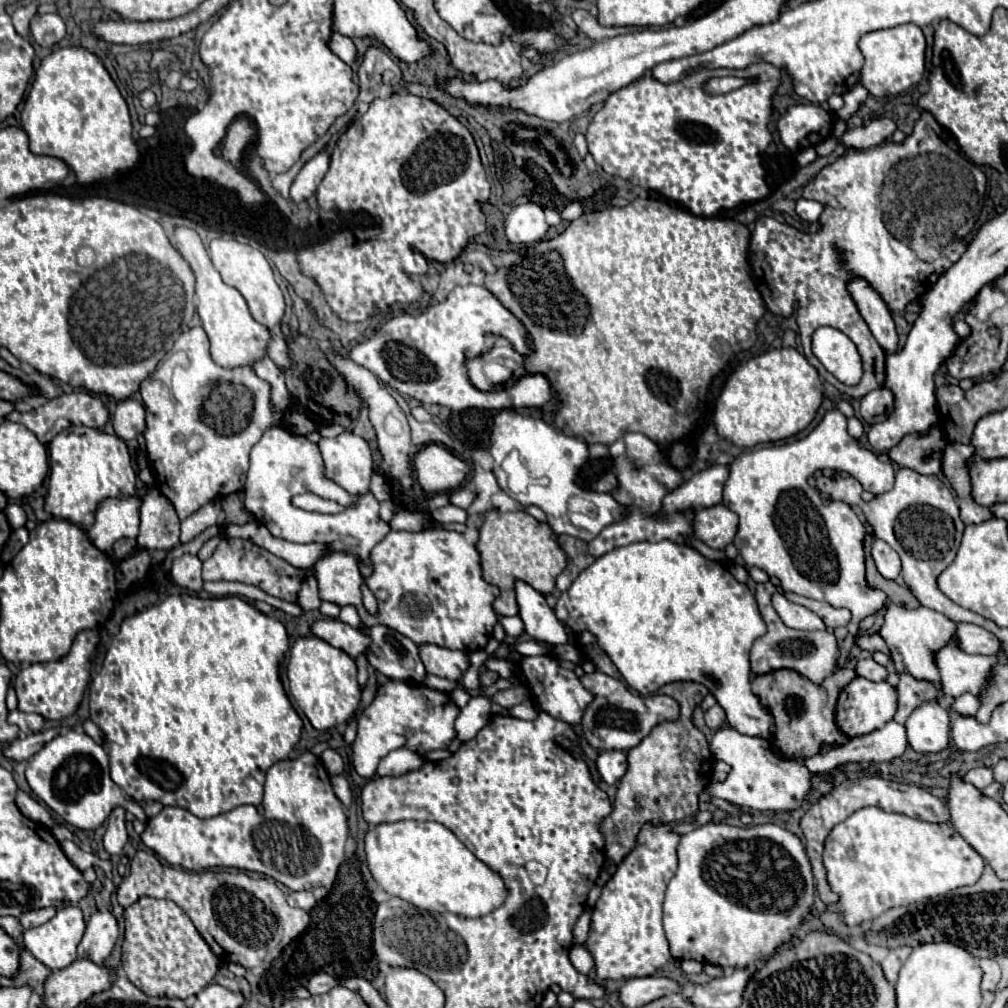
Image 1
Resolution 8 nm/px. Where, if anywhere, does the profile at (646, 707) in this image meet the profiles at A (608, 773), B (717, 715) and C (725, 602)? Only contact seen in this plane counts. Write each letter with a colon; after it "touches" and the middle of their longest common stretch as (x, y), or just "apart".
A: touches (613, 749)
B: apart
C: touches (636, 691)

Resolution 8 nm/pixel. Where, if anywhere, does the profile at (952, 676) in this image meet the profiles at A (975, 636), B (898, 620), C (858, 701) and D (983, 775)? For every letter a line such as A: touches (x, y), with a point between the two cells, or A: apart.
A: touches (974, 653)
B: touches (934, 659)
C: apart
D: apart

